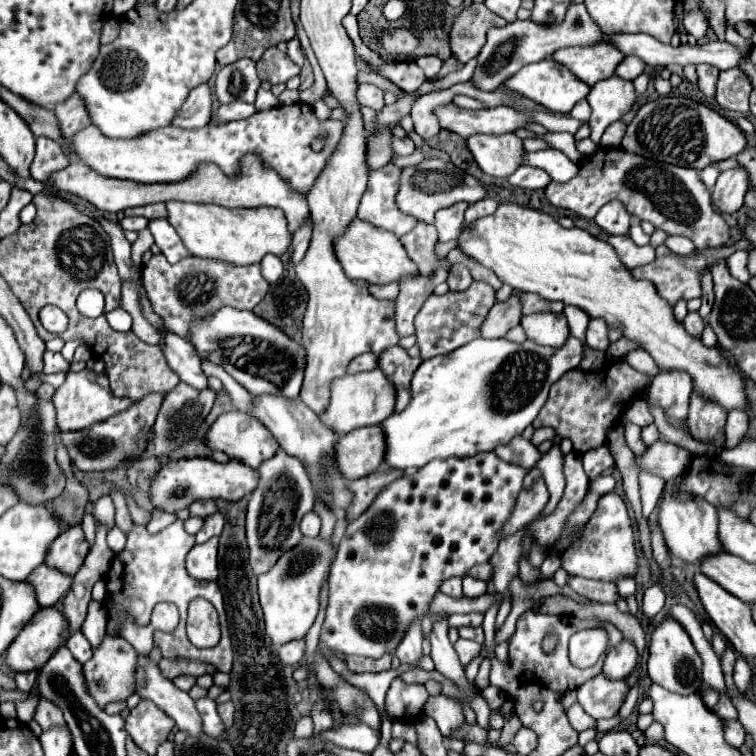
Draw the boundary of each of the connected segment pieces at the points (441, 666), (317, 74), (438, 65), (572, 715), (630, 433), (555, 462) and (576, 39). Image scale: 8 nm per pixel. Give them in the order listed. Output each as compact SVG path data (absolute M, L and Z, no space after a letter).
M439 618L433 622L433 630L429 634L429 642L431 642L431 658L435 662L435 670L441 672L445 678L453 680L455 684L461 686L463 692L473 692L475 686L467 682L463 666L459 664L459 658L453 650L453 644L447 638L447 618Z
M297 22L297 38L301 40L301 46L303 46L303 50L305 50L306 58L311 64L314 74L313 85L306 91L304 90L300 92L300 101L302 103L312 105L316 101L320 100L326 91L326 80L311 48L310 41L307 40L307 34L303 32L303 28L301 28L301 24L299 24L299 22Z
M423 56L423 58L415 58L415 64L425 72L425 76L427 76L429 80L433 80L433 78L439 74L439 70L443 68L443 60L437 58L437 56Z
M575 702L569 710L567 710L567 718L571 722L571 726L581 732L581 730L587 730L587 728L595 728L595 720L591 716L585 714L585 710Z
M625 424L625 438L627 438L629 448L635 452L635 456L641 456L647 450L647 446L641 440L641 428L639 426Z
M555 444L547 454L541 456L541 460L537 462L537 468L541 470L547 490L549 490L549 502L545 506L545 510L541 512L541 516L545 512L551 512L557 502L563 496L563 488L565 488L565 478L563 478L563 452L559 450L559 444Z
M571 4L565 20L557 26L543 26L543 24L535 24L531 20L515 20L503 28L491 28L487 32L487 44L483 46L483 50L477 56L477 68L475 68L471 82L479 90L493 92L493 90L501 88L505 84L505 80L509 80L523 66L531 64L531 62L539 62L539 60L551 56L559 48L593 44L603 38L607 38L607 36L589 18L585 4Z

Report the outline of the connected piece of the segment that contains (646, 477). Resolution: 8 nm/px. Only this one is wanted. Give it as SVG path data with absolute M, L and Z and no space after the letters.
M641 472L639 474L639 484L641 484L641 502L643 502L643 518L647 518L657 502L659 502L659 496L663 492L663 486L665 486L665 480L661 476L655 476L651 472Z

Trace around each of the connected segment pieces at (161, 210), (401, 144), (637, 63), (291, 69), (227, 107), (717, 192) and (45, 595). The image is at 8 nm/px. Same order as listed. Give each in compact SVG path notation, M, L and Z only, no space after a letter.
M149 204L149 206L137 206L137 208L133 208L133 212L139 216L145 216L145 218L149 218L149 220L153 220L153 218L165 218L167 216L167 210L165 210L165 206L163 204Z
M393 137L391 147L397 155L401 156L408 156L415 150L415 144L409 137L406 137L404 139Z
M627 56L627 58L617 66L615 74L617 74L617 76L623 76L625 80L635 80L639 74L645 72L645 66L647 66L647 64L643 64L643 60L639 60L639 58L635 58L635 56Z
M269 48L263 58L257 62L257 72L261 80L269 80L271 84L287 82L293 76L299 76L301 68L277 48Z
M233 102L233 104L223 104L219 106L217 114L213 116L213 120L219 120L219 122L231 122L231 120L241 120L241 118L247 118L255 112L255 106L253 104L245 104L245 102Z
M739 166L739 168L725 170L719 174L711 198L721 212L735 214L743 206L743 198L747 194L747 190L749 190L747 170L743 166Z
M41 564L39 568L35 568L31 572L27 582L35 588L37 600L45 608L45 606L55 606L61 598L67 596L67 592L71 590L73 578L63 576L59 570L51 568L47 564Z

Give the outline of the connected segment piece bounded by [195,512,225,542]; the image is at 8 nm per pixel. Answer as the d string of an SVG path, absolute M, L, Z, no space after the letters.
M215 512L215 516L207 516L203 520L203 528L195 534L195 540L197 542L207 542L209 538L219 536L221 530L223 530L223 524L225 524L225 520L223 520L221 512Z

